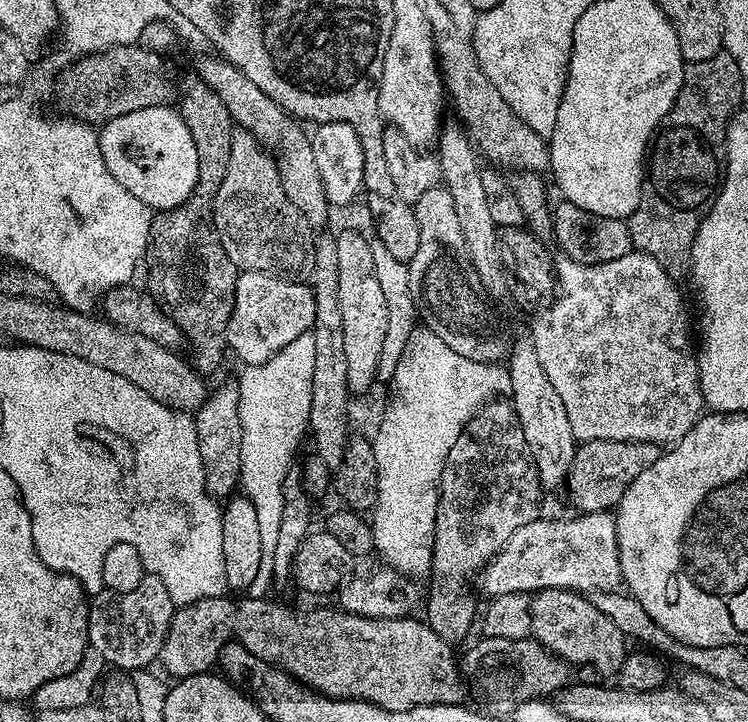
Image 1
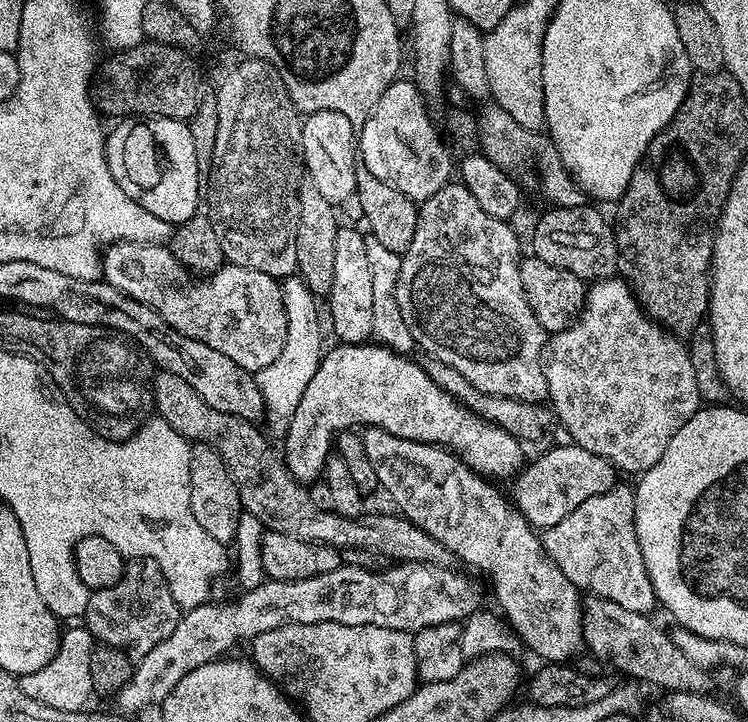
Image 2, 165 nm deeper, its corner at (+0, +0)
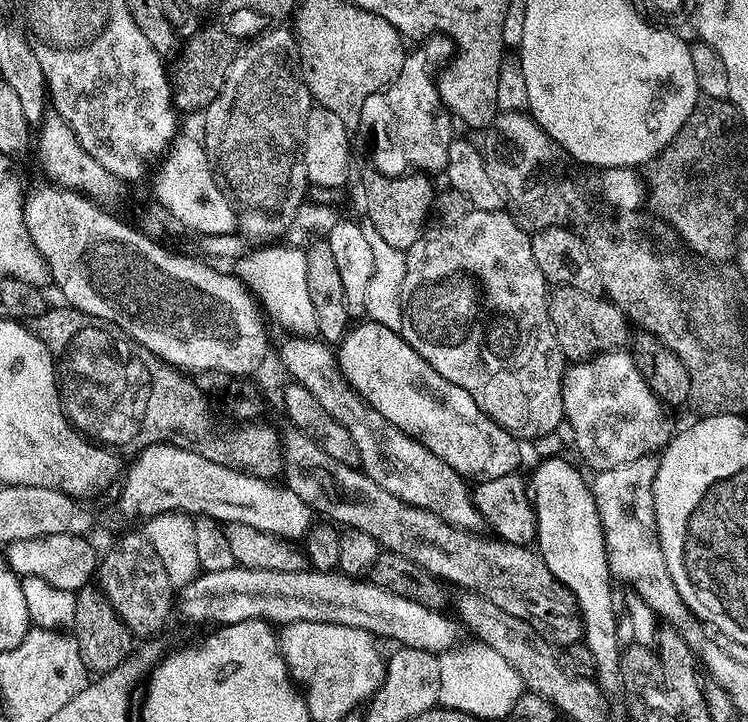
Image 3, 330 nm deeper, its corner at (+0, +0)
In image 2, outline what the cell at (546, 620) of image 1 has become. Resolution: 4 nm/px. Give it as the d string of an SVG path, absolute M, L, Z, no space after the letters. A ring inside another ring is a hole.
M365 427L360 432L360 441L362 446L366 446L366 458L370 458L370 466L374 466L374 474L376 475L376 483L381 489L388 491L388 496L397 504L399 511L404 519L414 522L422 530L426 530L426 534L430 534L438 542L442 542L442 546L446 546L446 550L450 550L453 557L457 561L460 560L464 564L469 564L472 568L477 568L482 575L488 576L488 580L492 583L492 592L496 595L496 600L500 603L500 608L504 611L503 619L510 625L511 631L524 642L536 656L541 656L544 662L568 662L573 659L581 651L584 644L584 625L582 623L582 596L575 586L570 582L570 578L566 578L566 574L562 574L562 570L558 570L558 566L548 555L544 549L544 541L538 535L537 529L528 523L528 519L516 509L515 503L510 502L507 495L504 496L495 488L497 486L491 479L485 478L480 474L472 471L458 459L453 452L449 452L447 448L438 448L435 444L423 444L422 442L414 442L406 438L398 438L394 434L390 434L381 428Z

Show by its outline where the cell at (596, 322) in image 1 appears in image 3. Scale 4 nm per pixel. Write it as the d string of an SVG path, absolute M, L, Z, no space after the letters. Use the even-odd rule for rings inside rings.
M609 350L569 363L564 369L562 402L564 420L572 427L576 448L593 473L659 453L674 436L669 409L652 393L624 350Z

